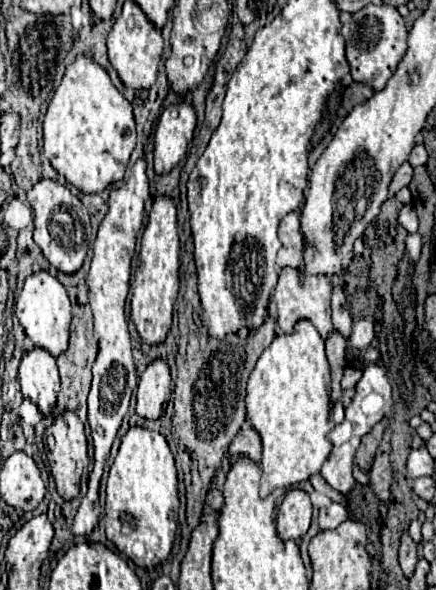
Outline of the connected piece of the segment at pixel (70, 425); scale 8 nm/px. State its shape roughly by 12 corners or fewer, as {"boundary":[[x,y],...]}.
{"boundary":[[62,411],[44,431],[46,457],[64,499],[88,469],[84,423]]}

